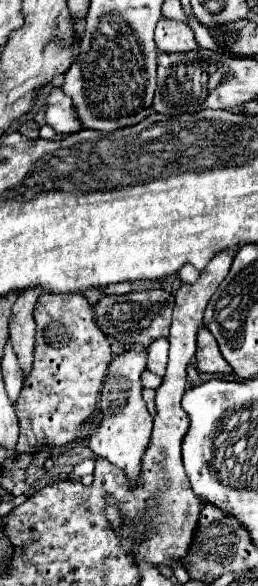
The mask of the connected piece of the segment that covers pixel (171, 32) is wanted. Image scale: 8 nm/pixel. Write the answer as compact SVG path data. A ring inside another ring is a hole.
M160 17L160 21L158 21L156 45L160 51L166 51L166 53L198 49L198 43L194 39L194 31L186 23L172 21L166 17Z

